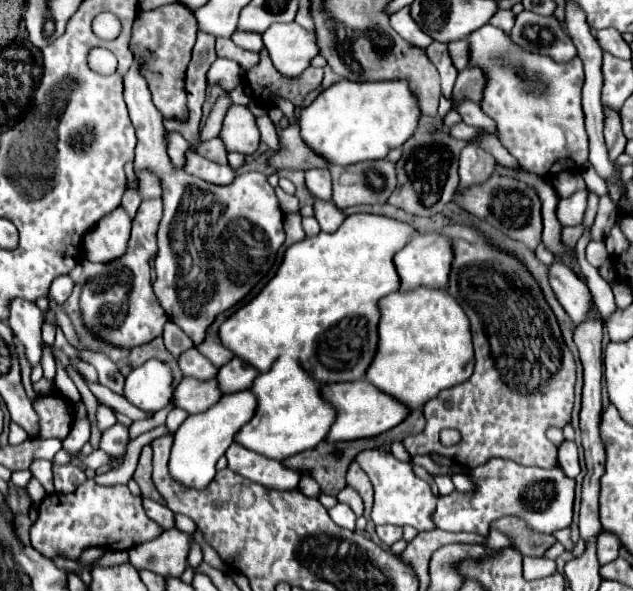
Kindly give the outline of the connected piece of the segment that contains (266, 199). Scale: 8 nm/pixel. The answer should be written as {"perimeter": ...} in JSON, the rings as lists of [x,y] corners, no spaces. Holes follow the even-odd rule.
{"perimeter":[[[134,58],[130,70],[122,76],[124,100],[130,120],[136,128],[138,146],[134,170],[152,170],[162,178],[162,238],[160,238],[160,286],[154,292],[168,318],[180,326],[194,344],[202,344],[214,318],[240,300],[272,268],[276,252],[284,242],[282,210],[274,188],[262,172],[246,172],[228,186],[216,186],[176,170],[166,154],[162,114],[152,104],[148,84],[140,76],[140,60]],[[238,222],[238,228],[236,228]],[[228,228],[228,234],[222,234]]]}

